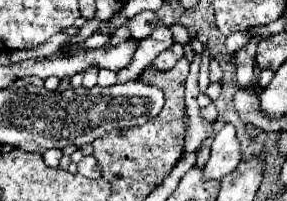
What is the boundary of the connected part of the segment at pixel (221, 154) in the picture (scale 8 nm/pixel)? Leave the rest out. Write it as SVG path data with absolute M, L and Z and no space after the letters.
M226 123L212 141L210 159L204 165L204 179L222 179L226 173L232 173L240 163L240 143L236 139L236 129L232 123Z

